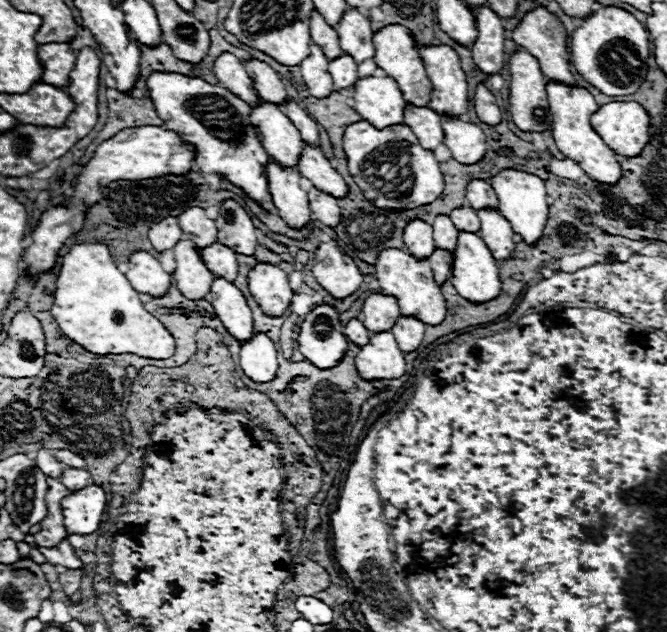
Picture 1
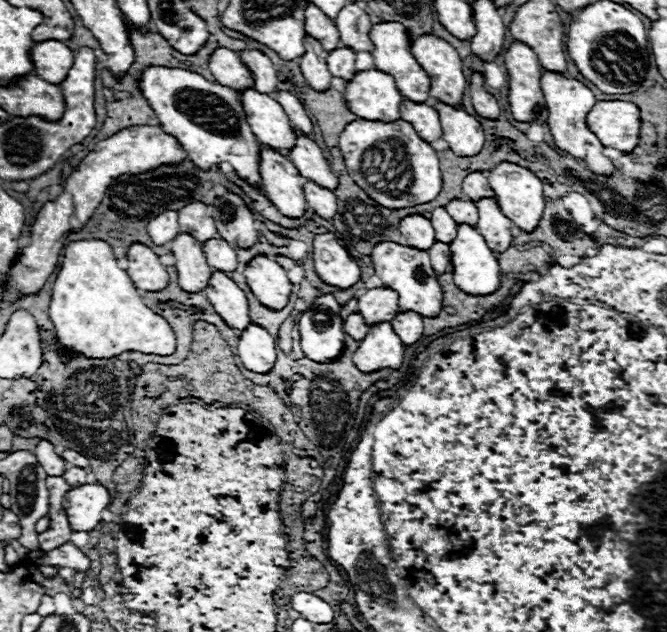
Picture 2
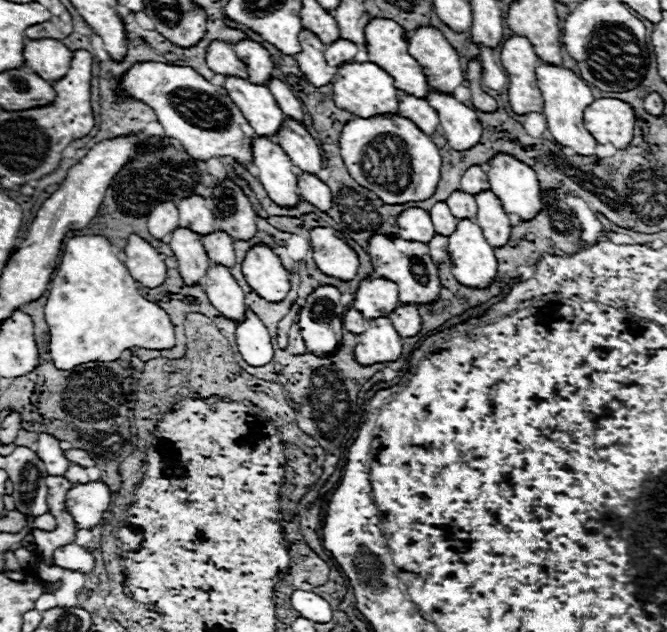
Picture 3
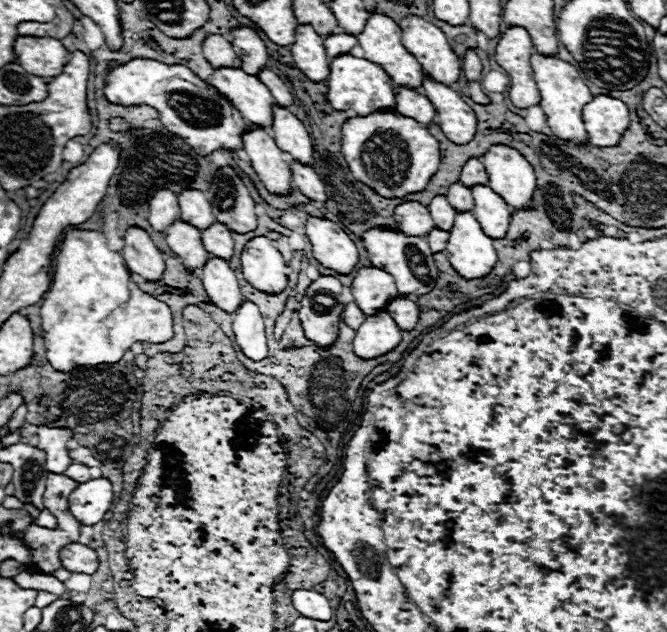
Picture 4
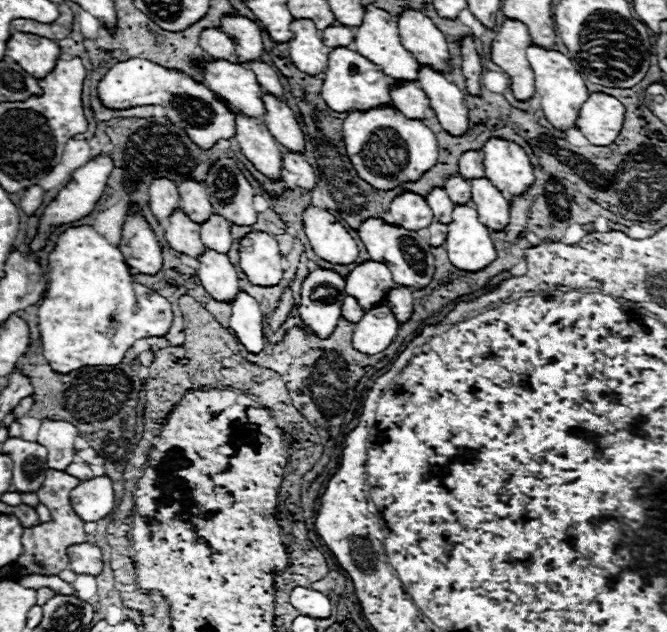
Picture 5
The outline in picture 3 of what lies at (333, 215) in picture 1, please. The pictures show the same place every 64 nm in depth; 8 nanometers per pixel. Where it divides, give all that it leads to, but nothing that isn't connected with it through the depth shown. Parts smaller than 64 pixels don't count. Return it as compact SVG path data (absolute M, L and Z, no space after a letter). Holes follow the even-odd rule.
M300 172L298 174L298 186L300 186L300 196L314 204L318 210L330 210L332 206L332 192L330 188L314 174Z

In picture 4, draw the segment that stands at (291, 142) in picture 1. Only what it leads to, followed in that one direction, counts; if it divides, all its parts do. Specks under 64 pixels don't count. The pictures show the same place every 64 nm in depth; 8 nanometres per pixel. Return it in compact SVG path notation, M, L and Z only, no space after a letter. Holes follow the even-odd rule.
M216 68L208 84L232 100L232 106L238 108L248 122L264 128L272 124L274 98L256 76L246 74L242 68Z

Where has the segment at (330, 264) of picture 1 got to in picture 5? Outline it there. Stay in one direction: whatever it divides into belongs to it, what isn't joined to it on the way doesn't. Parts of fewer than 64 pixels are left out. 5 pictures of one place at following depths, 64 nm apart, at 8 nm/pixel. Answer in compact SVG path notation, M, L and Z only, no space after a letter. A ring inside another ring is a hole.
M308 206L302 214L304 232L312 244L312 250L334 264L354 262L358 256L356 240L350 232L328 212L318 206Z

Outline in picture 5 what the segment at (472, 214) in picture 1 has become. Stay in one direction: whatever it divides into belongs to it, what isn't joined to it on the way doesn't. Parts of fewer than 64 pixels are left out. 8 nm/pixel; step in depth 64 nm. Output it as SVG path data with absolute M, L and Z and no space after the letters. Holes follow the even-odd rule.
M460 174L450 176L446 180L444 188L446 188L446 192L448 192L448 196L450 196L450 200L454 204L466 204L466 202L470 202L470 184Z

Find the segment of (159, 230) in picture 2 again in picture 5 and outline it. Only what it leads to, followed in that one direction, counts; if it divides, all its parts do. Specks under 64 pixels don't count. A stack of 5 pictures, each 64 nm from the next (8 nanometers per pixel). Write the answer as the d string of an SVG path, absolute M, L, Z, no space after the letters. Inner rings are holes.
M154 178L150 184L150 210L156 218L168 218L180 202L178 186L168 178Z

